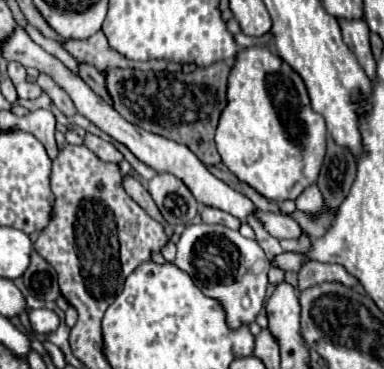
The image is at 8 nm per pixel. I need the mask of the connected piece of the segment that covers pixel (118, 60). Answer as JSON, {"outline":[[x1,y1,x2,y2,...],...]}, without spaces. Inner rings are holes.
{"outline":[[97,32,87,40,67,40,63,48,77,62,93,64,101,74,105,74,107,68,141,68,141,70,165,70,167,68,165,60,149,60,149,62,127,60,123,54,119,54,107,44,107,38,103,32]]}

